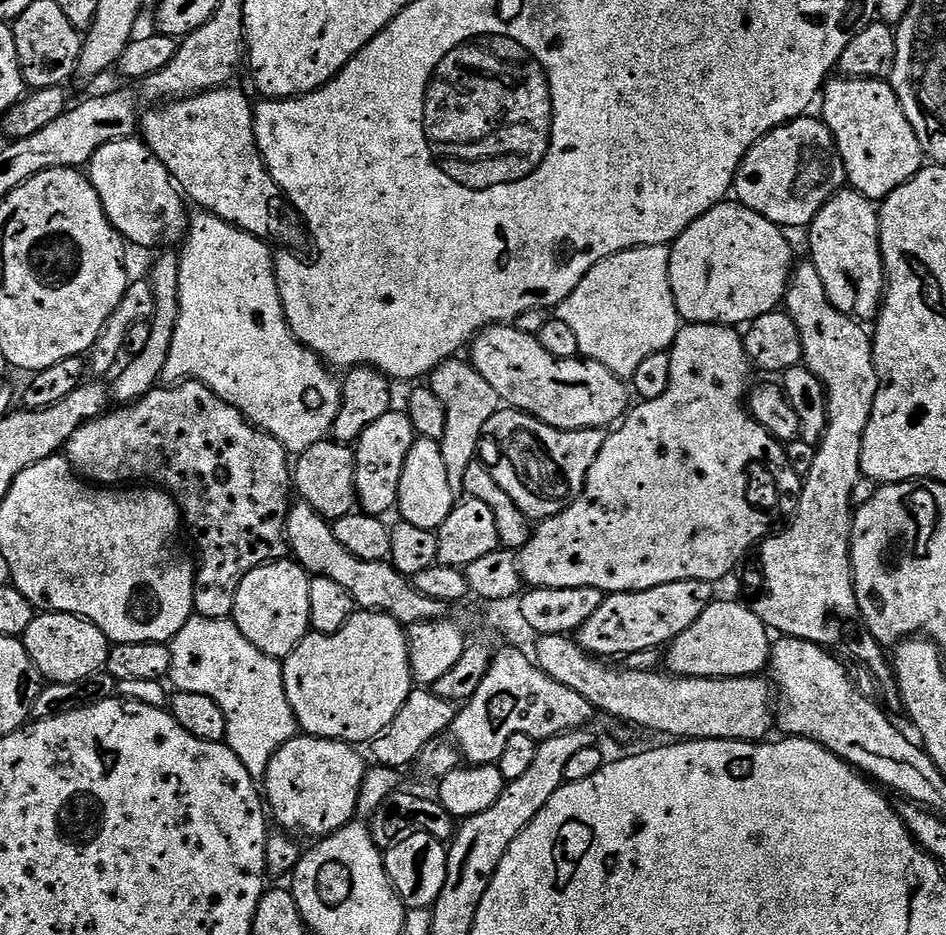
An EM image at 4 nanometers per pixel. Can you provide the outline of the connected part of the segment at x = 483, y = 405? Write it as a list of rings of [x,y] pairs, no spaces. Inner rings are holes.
[[[464,358],[447,360],[430,373],[430,381],[432,380],[430,391],[435,403],[441,404],[446,410],[446,434],[441,438],[439,444],[442,450],[442,459],[446,462],[446,475],[450,477],[450,486],[453,493],[456,494],[464,492],[466,470],[477,459],[482,438],[482,426],[486,426],[486,422],[490,422],[490,418],[494,418],[494,414],[502,407],[500,395],[496,393],[494,386],[490,386],[490,382],[486,382],[486,378],[482,378],[482,374],[478,374],[478,370],[472,367],[467,359],[460,359]]]

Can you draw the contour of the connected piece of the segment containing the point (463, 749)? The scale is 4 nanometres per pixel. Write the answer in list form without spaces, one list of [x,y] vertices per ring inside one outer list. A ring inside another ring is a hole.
[[[504,646],[497,651],[490,670],[486,670],[482,686],[474,690],[474,698],[457,711],[450,736],[469,765],[496,764],[502,758],[506,738],[526,734],[537,742],[548,740],[563,732],[583,729],[592,716],[593,706],[582,694],[574,694],[574,690],[562,686],[562,682],[554,682],[554,678],[546,675],[529,657],[527,660],[518,649]]]

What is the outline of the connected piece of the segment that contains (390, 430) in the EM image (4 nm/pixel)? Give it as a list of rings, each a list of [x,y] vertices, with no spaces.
[[[393,410],[382,414],[382,418],[378,418],[370,430],[356,439],[356,499],[359,507],[368,515],[384,518],[388,511],[396,508],[402,466],[406,466],[406,454],[410,454],[410,446],[414,446],[417,438],[407,411]]]

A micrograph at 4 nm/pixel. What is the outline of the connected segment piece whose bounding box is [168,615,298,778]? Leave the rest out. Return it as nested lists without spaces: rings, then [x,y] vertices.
[[[193,615],[170,641],[170,647],[172,653],[168,676],[172,680],[171,687],[177,692],[206,694],[206,698],[214,698],[214,702],[222,706],[222,714],[226,714],[228,749],[240,759],[242,766],[246,766],[253,778],[263,778],[276,751],[298,735],[296,715],[286,698],[281,661],[258,650],[258,646],[250,643],[231,619],[211,620],[205,616]]]

